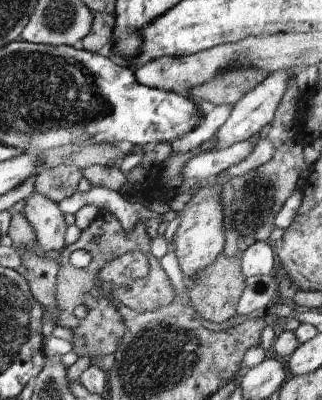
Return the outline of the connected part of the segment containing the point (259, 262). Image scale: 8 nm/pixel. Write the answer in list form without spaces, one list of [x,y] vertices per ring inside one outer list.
[[[262,240],[250,245],[240,255],[240,267],[245,278],[256,275],[274,274],[277,265],[273,243]]]

